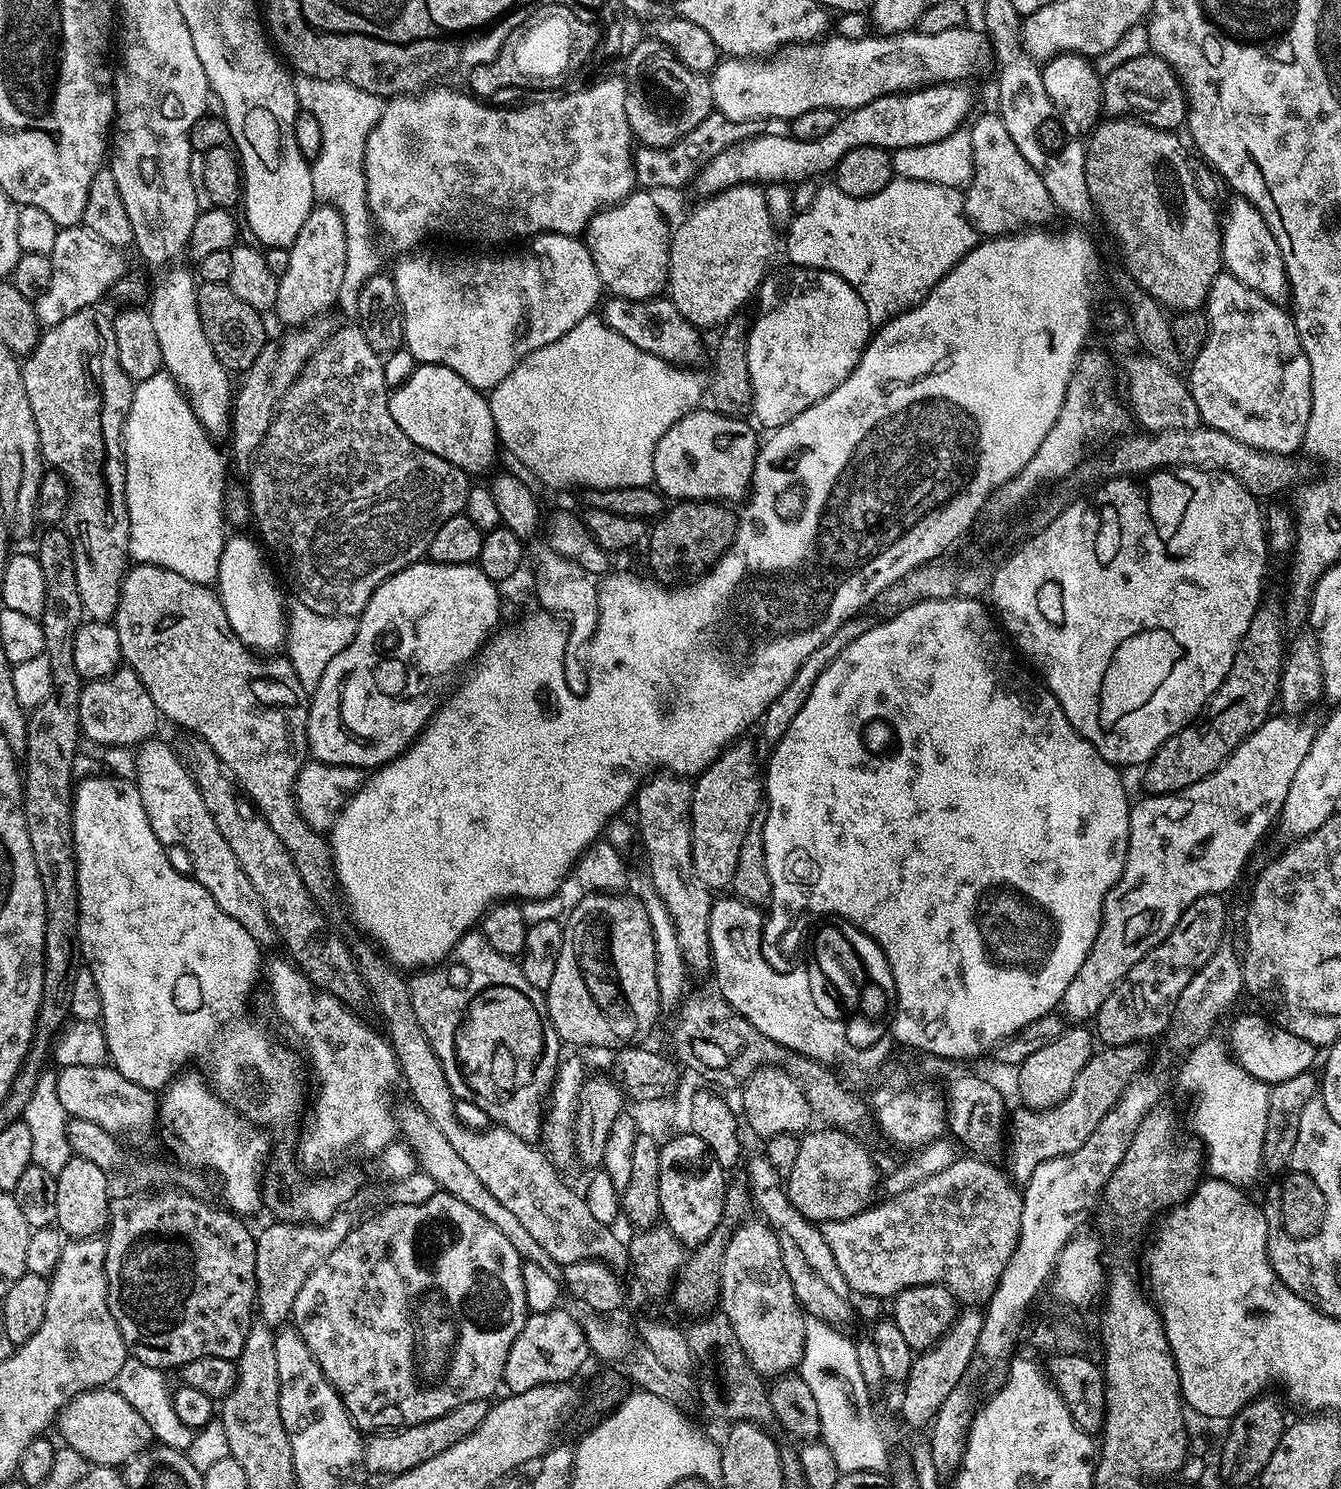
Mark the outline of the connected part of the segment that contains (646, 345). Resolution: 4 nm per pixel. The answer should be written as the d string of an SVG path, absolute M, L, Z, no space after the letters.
M618 295L608 299L602 304L604 323L610 330L622 334L626 342L634 342L638 350L646 350L646 354L654 354L668 364L677 366L696 366L696 363L703 358L704 344L700 341L701 329L693 326L686 318L682 318L678 306L674 306L671 299L631 300Z

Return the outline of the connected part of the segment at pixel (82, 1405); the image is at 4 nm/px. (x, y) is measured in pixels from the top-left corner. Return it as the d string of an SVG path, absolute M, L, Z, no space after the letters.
M115 1387L84 1392L58 1413L60 1436L65 1445L88 1459L92 1466L124 1466L153 1443L150 1426Z

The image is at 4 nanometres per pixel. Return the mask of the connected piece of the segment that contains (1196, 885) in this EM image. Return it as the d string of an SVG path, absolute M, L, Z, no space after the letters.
M1283 714L1269 715L1268 719L1258 730L1250 733L1244 741L1230 753L1228 759L1215 768L1209 776L1202 778L1198 782L1194 782L1194 786L1190 786L1181 792L1172 792L1169 796L1145 795L1145 800L1140 800L1131 805L1128 813L1128 853L1126 854L1126 862L1124 869L1120 875L1120 880L1106 894L1104 899L1104 918L1100 922L1100 929L1094 938L1094 946L1090 946L1090 954L1086 954L1086 962L1082 962L1082 966L1078 966L1078 974L1074 974L1070 986L1066 986L1066 994L1062 1001L1062 1009L1069 1016L1072 1022L1088 1022L1098 1014L1098 1010L1102 1010L1102 1002L1106 1002L1106 998L1110 998L1110 994L1119 986L1128 971L1134 967L1142 957L1150 950L1154 950L1154 946L1158 946L1170 934L1170 930L1176 928L1178 918L1182 918L1182 914L1189 906L1198 898L1202 898L1206 894L1224 894L1227 888L1232 888L1236 884L1236 879L1240 876L1240 871L1244 868L1244 863L1248 860L1248 855L1256 848L1256 843L1263 838L1268 832L1271 824L1277 823L1282 806L1286 802L1286 793L1290 791L1290 782L1294 782L1294 774L1298 770L1298 766L1302 766L1302 758L1306 758L1306 754L1312 745L1313 733L1307 732L1306 729L1300 728L1301 721L1296 718L1289 718Z

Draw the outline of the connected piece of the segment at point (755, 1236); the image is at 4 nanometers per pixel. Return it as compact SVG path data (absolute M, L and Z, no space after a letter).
M741 1223L740 1227L732 1233L730 1242L726 1246L726 1254L720 1263L718 1304L724 1316L730 1318L730 1326L734 1326L734 1334L738 1337L738 1342L742 1345L742 1350L754 1366L754 1370L765 1378L775 1378L781 1374L791 1373L803 1358L806 1313L796 1301L794 1286L790 1286L786 1266L782 1266L782 1250L778 1250L778 1238L767 1224L748 1223Z

